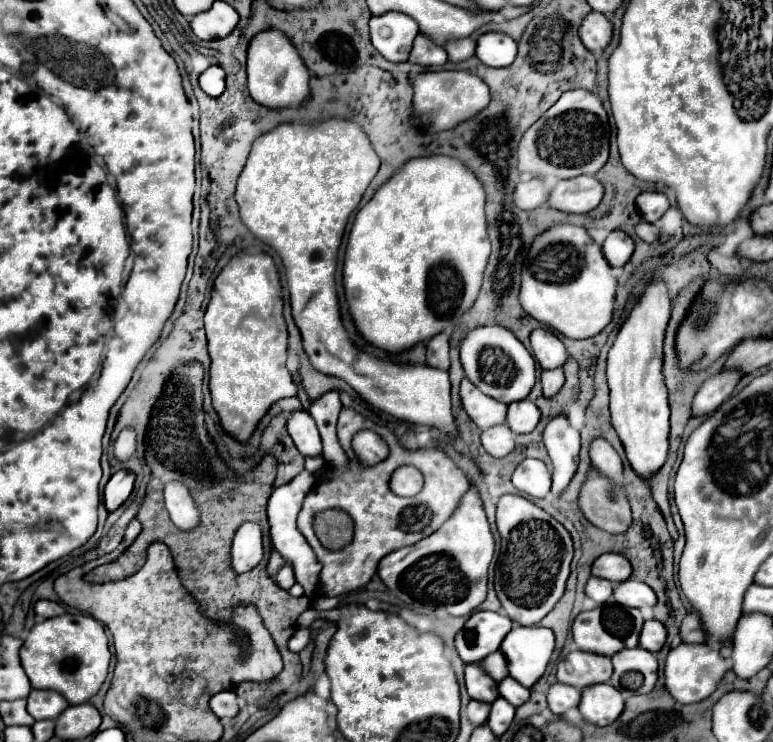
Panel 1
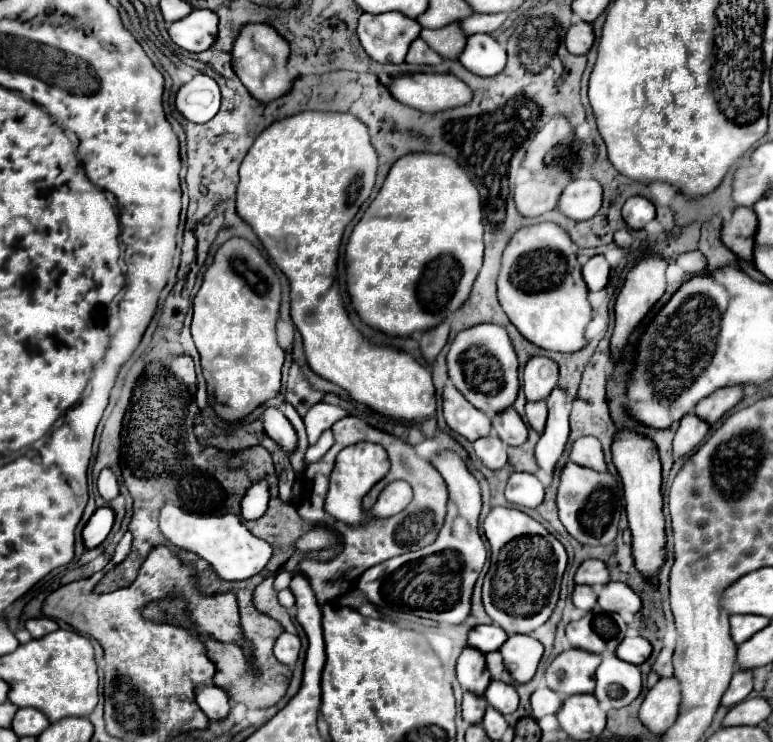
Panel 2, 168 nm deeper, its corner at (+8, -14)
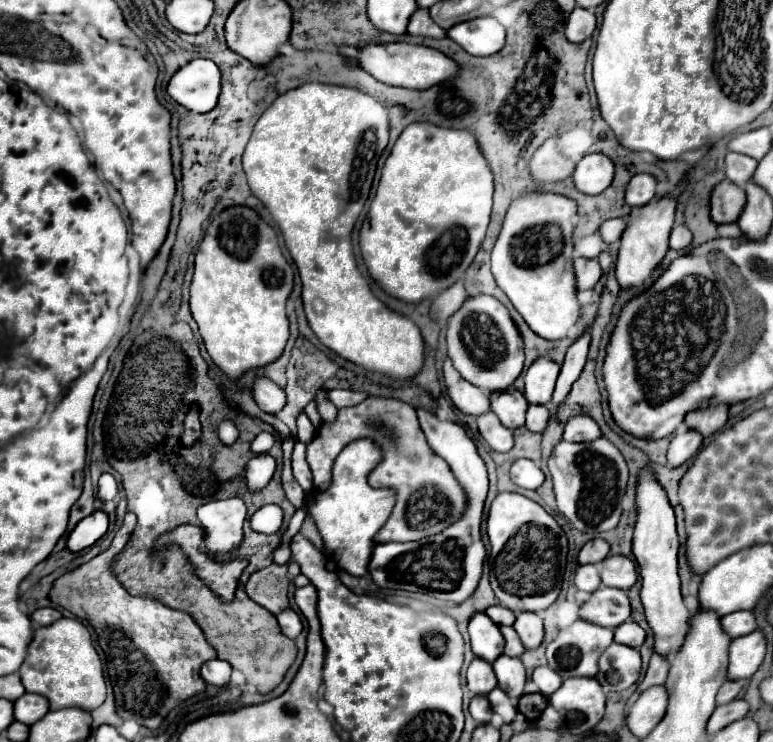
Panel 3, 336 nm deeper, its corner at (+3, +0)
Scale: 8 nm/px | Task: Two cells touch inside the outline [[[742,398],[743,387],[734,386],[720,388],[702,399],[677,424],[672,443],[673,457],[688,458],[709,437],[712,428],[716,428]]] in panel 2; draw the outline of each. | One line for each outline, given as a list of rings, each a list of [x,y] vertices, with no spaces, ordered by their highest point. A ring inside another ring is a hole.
[[[743,387],[720,388],[720,390],[716,390],[711,396],[702,399],[693,408],[694,415],[701,421],[706,422],[706,424],[709,424],[709,427],[716,428],[742,398]]]
[[[690,411],[677,424],[672,443],[673,457],[688,458],[709,437],[711,431],[709,424],[698,419],[694,411]]]

